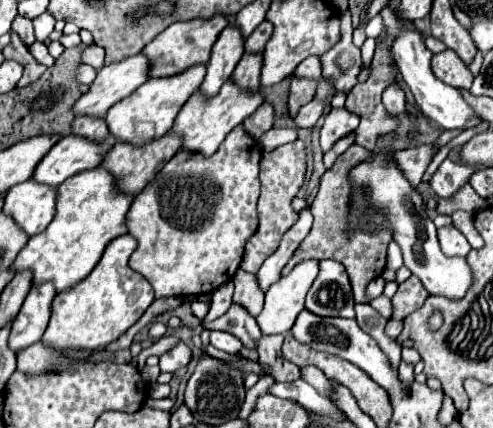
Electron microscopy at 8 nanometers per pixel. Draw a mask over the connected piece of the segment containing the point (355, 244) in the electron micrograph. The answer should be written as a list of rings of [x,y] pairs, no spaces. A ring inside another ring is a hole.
[[[358,144],[350,146],[342,156],[336,158],[336,162],[332,164],[332,168],[328,168],[322,176],[320,176],[320,186],[318,186],[318,194],[316,198],[312,200],[310,204],[310,210],[314,214],[314,224],[312,224],[312,230],[310,234],[302,240],[300,248],[292,254],[292,258],[288,260],[286,268],[282,270],[282,274],[288,274],[292,270],[292,264],[298,264],[300,260],[308,260],[308,258],[334,258],[338,262],[342,262],[348,270],[348,276],[350,276],[350,284],[352,284],[352,290],[354,290],[354,300],[356,302],[368,302],[366,294],[364,294],[364,288],[370,280],[378,278],[386,266],[386,250],[388,250],[388,244],[392,240],[390,232],[384,230],[384,216],[380,214],[374,214],[372,218],[368,220],[360,221],[360,230],[350,236],[350,238],[344,238],[344,222],[346,222],[346,212],[348,212],[348,200],[350,200],[350,184],[346,180],[346,174],[348,170],[362,162],[362,160],[368,160],[370,152],[360,148]],[[366,222],[374,222],[378,224],[378,234],[366,234],[366,230],[362,230],[362,226]]]

